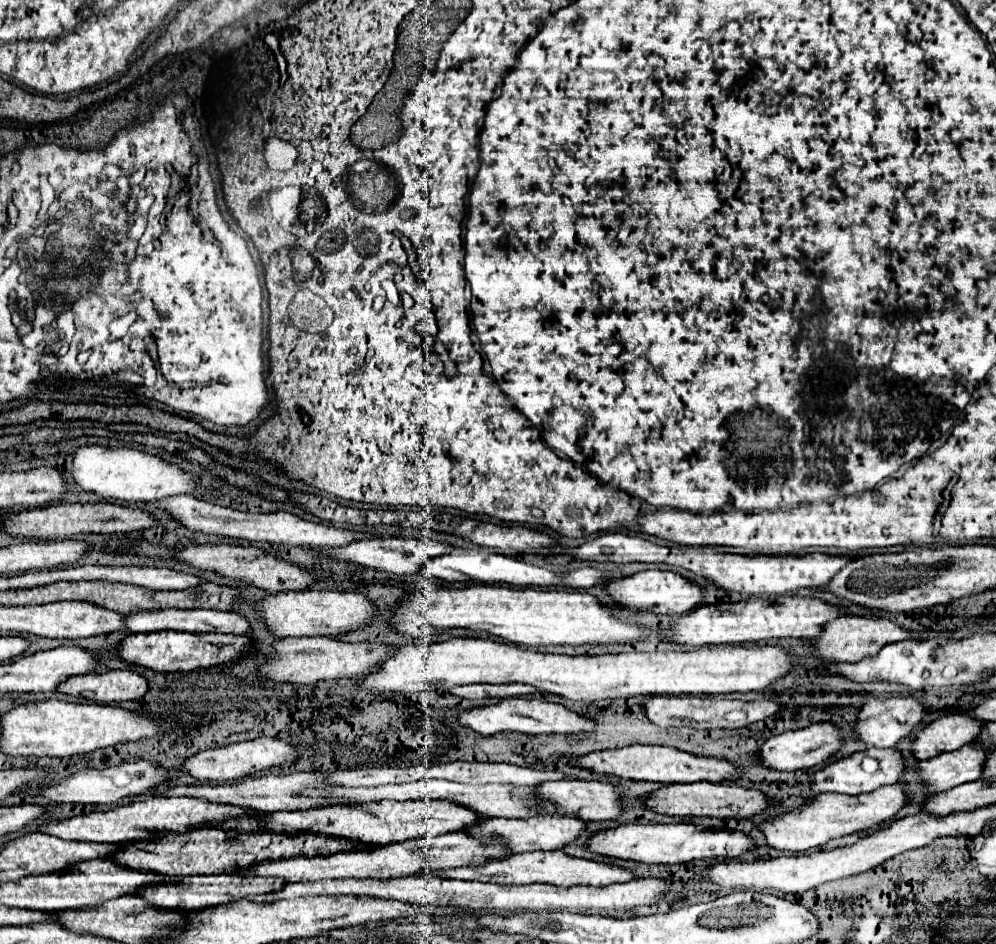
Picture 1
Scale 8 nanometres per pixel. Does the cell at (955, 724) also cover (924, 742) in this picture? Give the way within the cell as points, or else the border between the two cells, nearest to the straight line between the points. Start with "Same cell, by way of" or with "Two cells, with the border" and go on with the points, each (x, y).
Same cell, by way of (940, 733)

